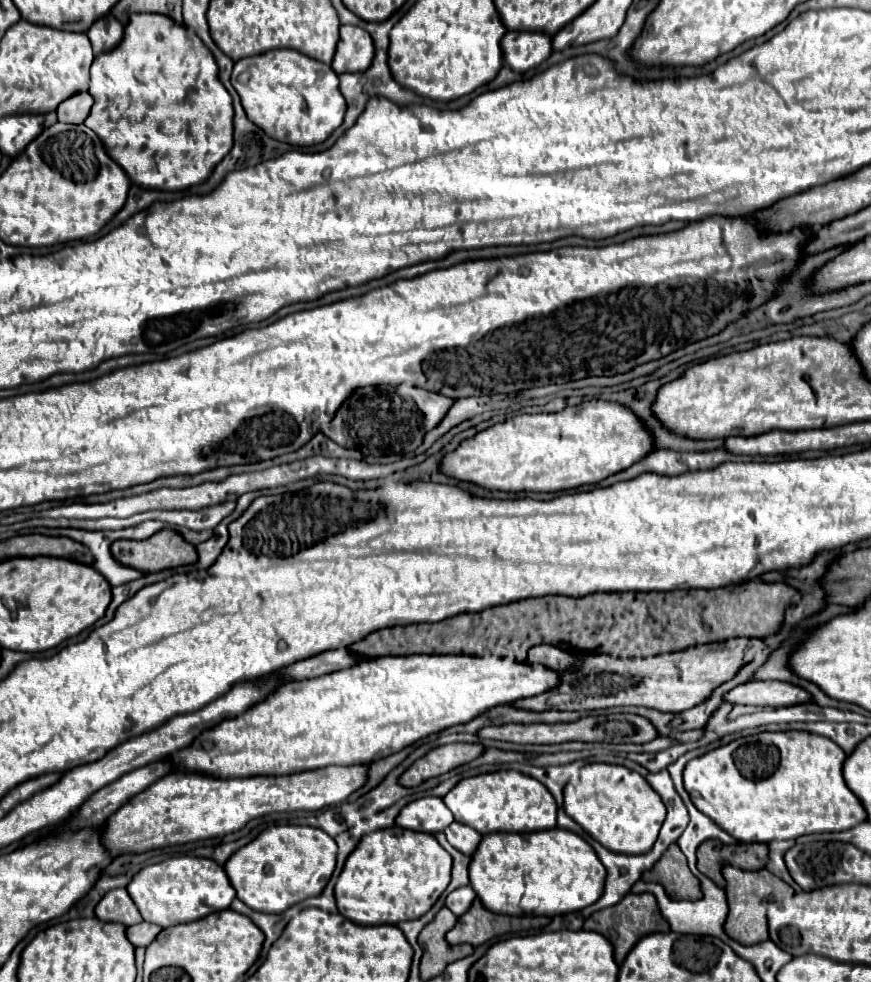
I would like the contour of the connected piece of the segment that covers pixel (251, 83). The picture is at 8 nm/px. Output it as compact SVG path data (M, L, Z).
M291 48L269 50L237 60L231 84L237 90L249 120L273 140L287 144L319 144L345 116L345 98L339 92L339 78L333 68Z

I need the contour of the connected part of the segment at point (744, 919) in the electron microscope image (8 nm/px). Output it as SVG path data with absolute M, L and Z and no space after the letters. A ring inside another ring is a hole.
M725 866L723 878L727 880L725 892L727 892L727 904L729 904L729 914L725 920L725 934L743 946L751 946L751 944L767 940L769 932L767 932L765 908L767 908L767 900L773 894L775 876L769 874L767 870L745 872L745 870L739 870L733 866Z

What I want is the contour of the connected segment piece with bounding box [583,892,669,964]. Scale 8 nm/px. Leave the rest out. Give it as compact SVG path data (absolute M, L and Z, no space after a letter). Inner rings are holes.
M645 892L645 894L627 894L619 904L615 904L613 908L603 908L599 912L595 912L591 918L585 920L583 930L593 930L601 936L605 936L615 950L615 962L621 964L625 960L625 956L629 954L629 950L647 934L655 934L655 932L669 932L669 924L667 920L661 916L657 900L653 894Z

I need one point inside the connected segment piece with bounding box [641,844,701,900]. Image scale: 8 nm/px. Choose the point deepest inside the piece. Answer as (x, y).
(671, 871)

